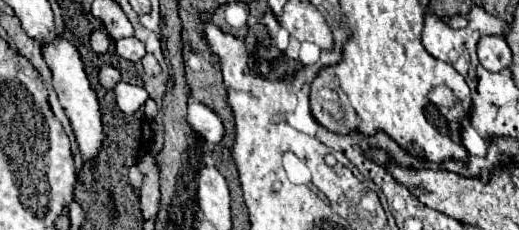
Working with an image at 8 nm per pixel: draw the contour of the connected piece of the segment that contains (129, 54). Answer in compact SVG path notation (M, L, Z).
M128 37L128 39L120 39L116 41L116 53L128 61L134 61L138 63L146 51L144 51L144 45L136 39L136 37Z

